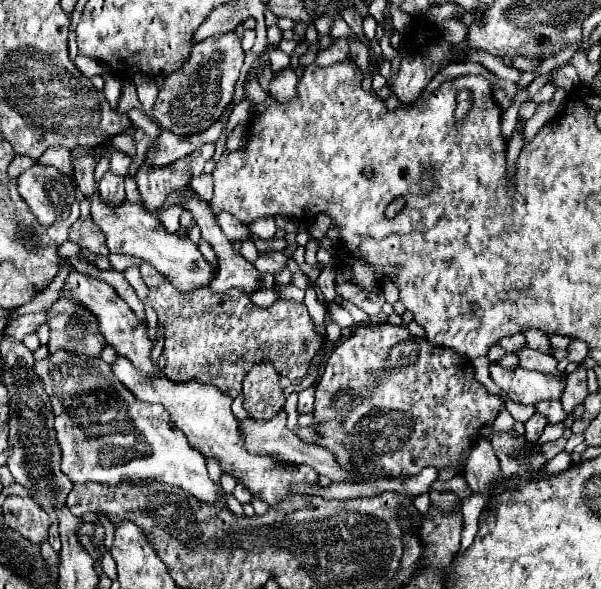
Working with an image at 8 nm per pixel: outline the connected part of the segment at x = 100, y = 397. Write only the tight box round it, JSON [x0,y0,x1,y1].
[34,350,224,504]

